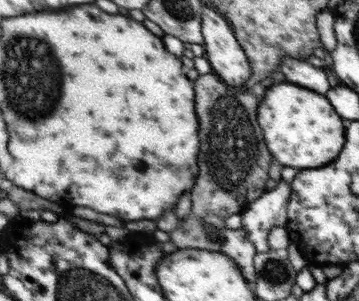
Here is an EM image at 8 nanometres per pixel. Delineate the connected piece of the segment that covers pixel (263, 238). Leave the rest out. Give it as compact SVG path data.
M279 180L273 189L258 196L240 213L242 226L252 245L260 253L269 250L267 244L268 228L282 226L287 221L285 212L289 201L290 185Z

